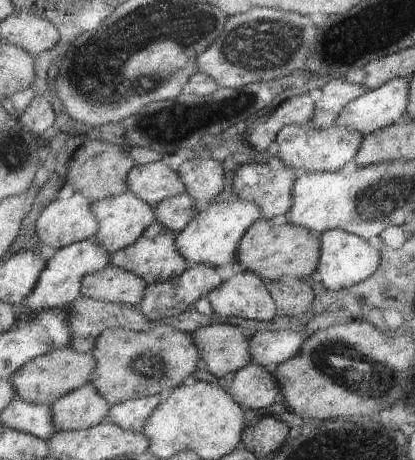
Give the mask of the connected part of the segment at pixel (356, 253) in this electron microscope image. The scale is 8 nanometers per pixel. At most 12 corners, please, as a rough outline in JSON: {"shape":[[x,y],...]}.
{"shape":[[356,234],[318,238],[315,278],[340,291],[366,281],[380,255]]}

